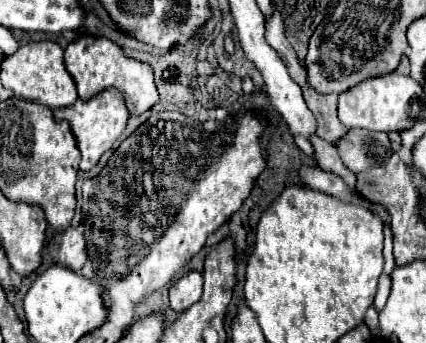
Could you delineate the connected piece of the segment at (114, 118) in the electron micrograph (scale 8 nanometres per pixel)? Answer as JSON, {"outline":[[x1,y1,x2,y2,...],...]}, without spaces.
{"outline":[[105,89,103,93,97,93,95,97,83,101,83,99,77,99,73,105,69,107,63,107,63,109,55,109,55,117,57,119,65,119,71,123,71,129,75,133,75,139,77,139,77,145,81,149,81,169,83,171,89,171,97,165,99,157,111,149,111,145,117,141,117,137,125,131,125,125,129,121,129,113,127,113,127,107,125,107,125,101,123,101,123,95,117,91,117,89]]}

